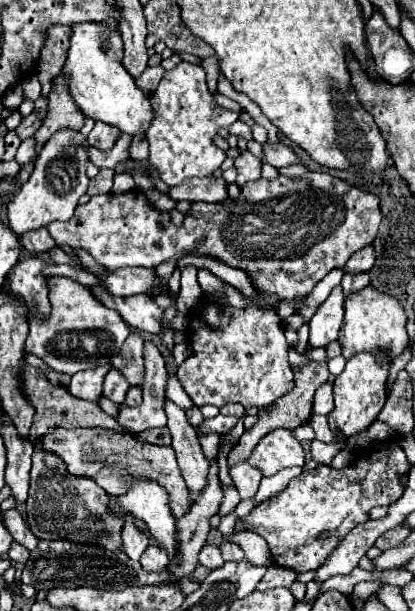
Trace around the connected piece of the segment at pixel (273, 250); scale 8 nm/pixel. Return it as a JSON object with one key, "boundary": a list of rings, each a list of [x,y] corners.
{"boundary":[[[305,173],[301,177],[275,177],[275,179],[257,179],[257,181],[251,181],[247,185],[241,187],[241,193],[237,199],[227,199],[223,203],[205,203],[205,202],[194,202],[189,211],[189,219],[183,221],[181,227],[175,227],[169,219],[169,213],[167,211],[159,211],[155,207],[151,207],[145,199],[143,193],[139,191],[129,191],[125,195],[115,195],[115,193],[107,193],[107,195],[95,195],[91,197],[89,203],[85,205],[77,205],[75,209],[75,215],[65,221],[65,223],[59,223],[59,221],[53,221],[51,225],[47,225],[51,237],[55,239],[57,245],[69,245],[73,249],[85,249],[99,265],[107,267],[107,269],[115,269],[115,267],[147,267],[147,269],[155,269],[157,265],[169,261],[169,259],[183,259],[187,255],[195,255],[195,257],[209,257],[209,259],[217,259],[217,261],[223,261],[227,263],[229,267],[235,267],[235,269],[241,269],[243,273],[247,273],[249,281],[253,283],[255,289],[263,291],[263,293],[271,293],[271,295],[277,295],[281,301],[291,301],[291,299],[297,299],[297,297],[303,297],[307,293],[311,293],[311,289],[333,269],[341,269],[347,259],[357,253],[359,249],[367,247],[373,243],[373,239],[377,237],[377,229],[379,229],[379,223],[381,223],[381,211],[379,211],[379,199],[373,195],[373,193],[365,193],[337,177],[331,177],[329,173]]]}

